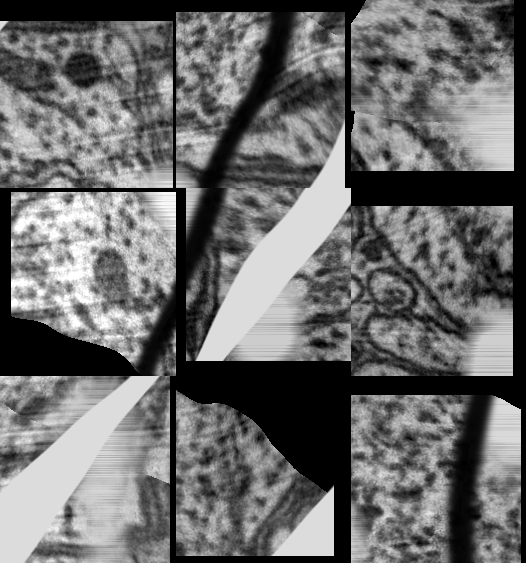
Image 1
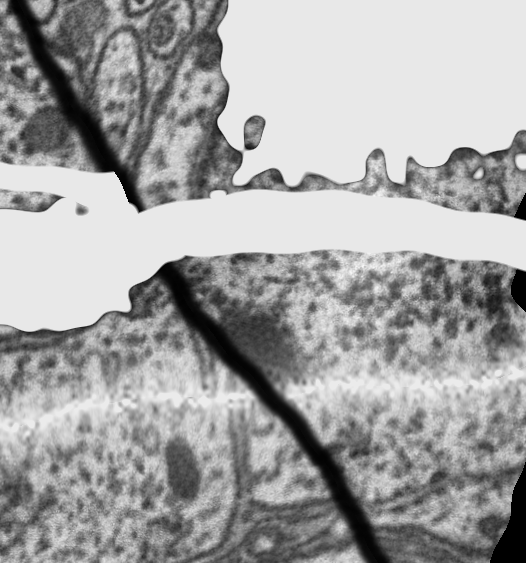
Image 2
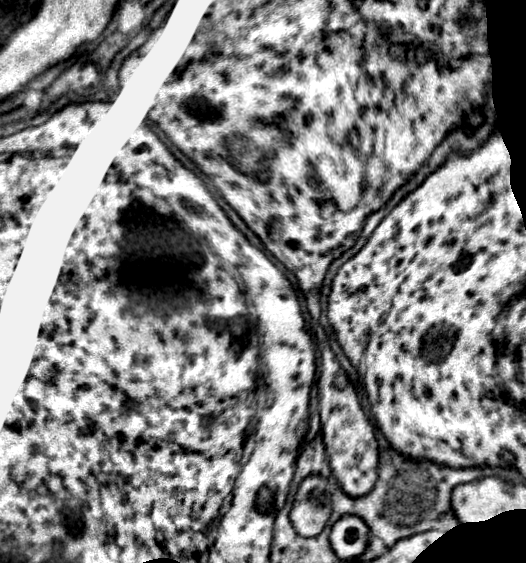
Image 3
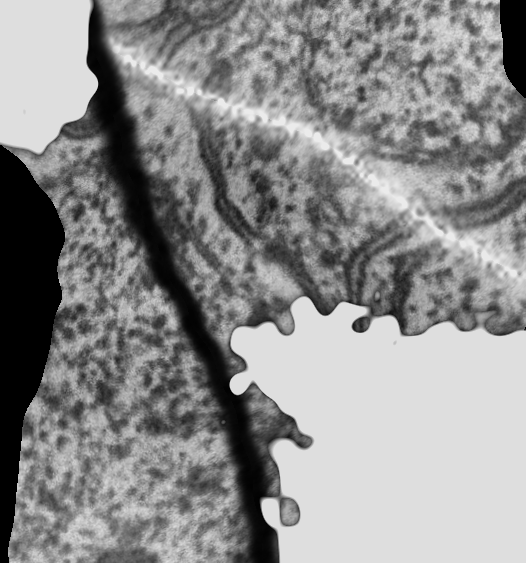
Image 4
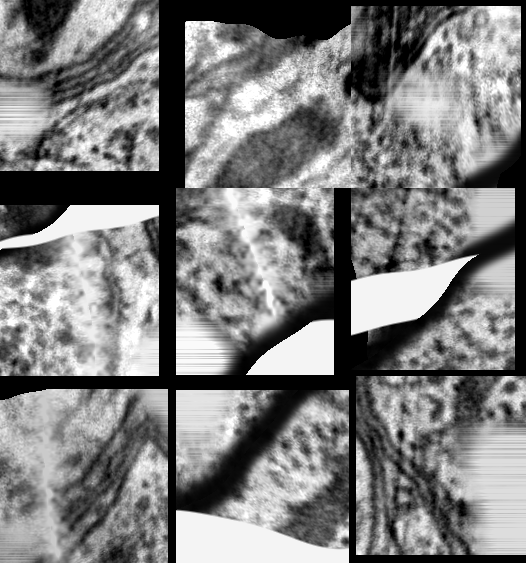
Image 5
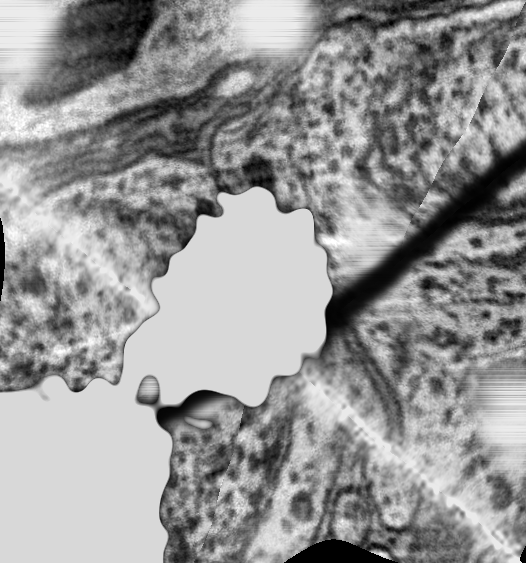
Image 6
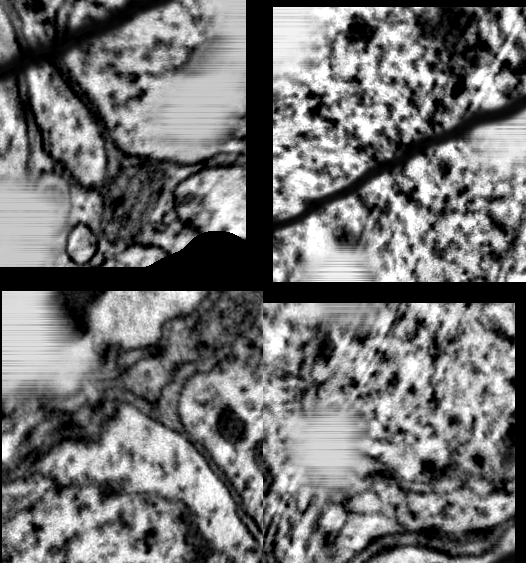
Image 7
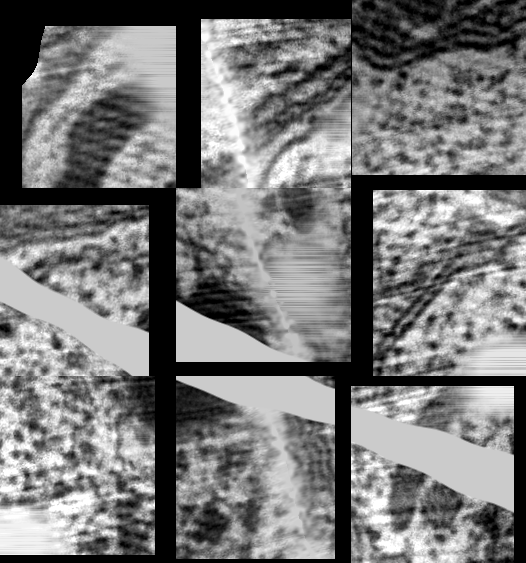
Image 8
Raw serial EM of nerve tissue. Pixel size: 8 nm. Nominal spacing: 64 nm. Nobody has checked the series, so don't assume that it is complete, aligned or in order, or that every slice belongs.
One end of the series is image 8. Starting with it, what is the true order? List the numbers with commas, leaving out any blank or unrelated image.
8, 5, 2, 3, 6, 1, 7, 4

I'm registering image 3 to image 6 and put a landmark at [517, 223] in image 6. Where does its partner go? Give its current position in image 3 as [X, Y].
[483, 165]

